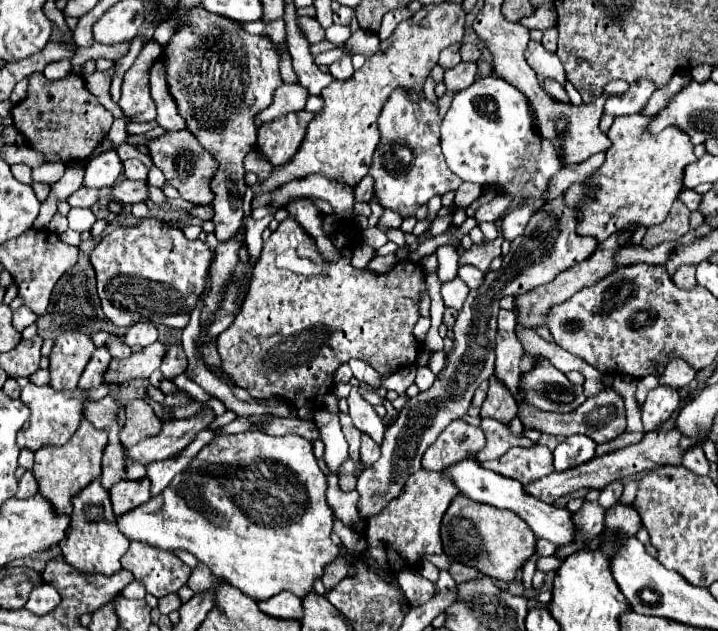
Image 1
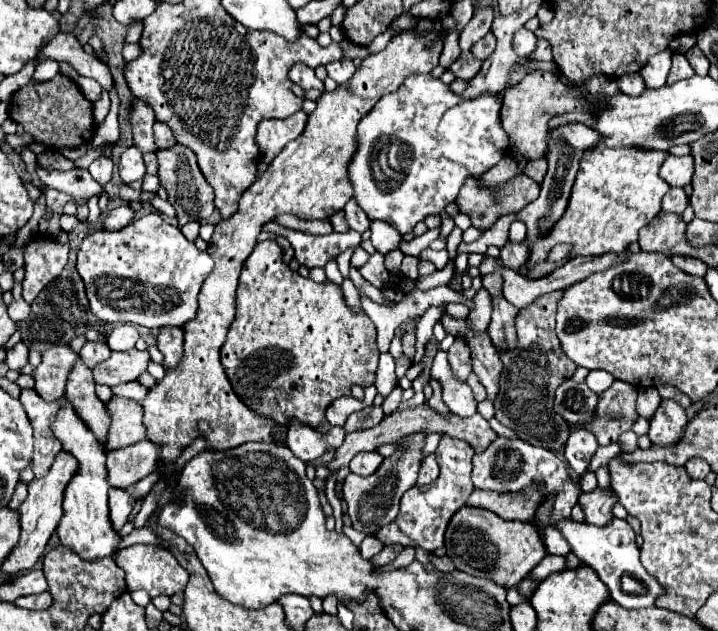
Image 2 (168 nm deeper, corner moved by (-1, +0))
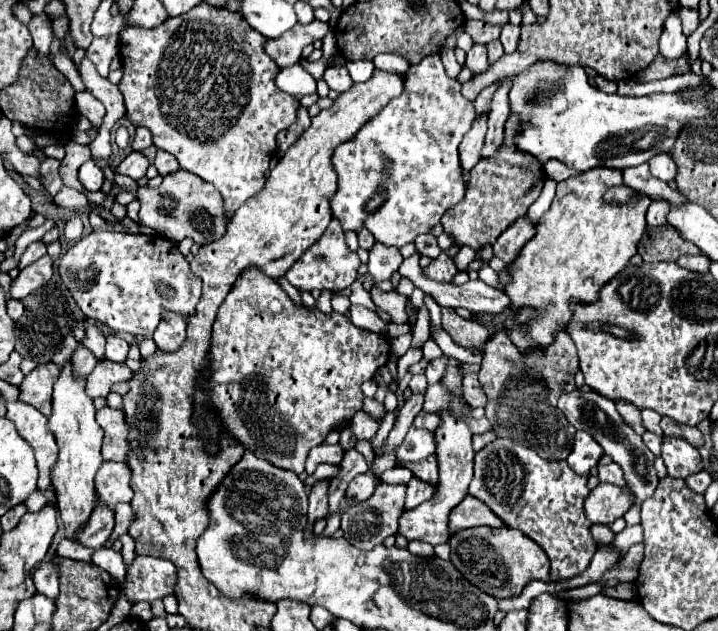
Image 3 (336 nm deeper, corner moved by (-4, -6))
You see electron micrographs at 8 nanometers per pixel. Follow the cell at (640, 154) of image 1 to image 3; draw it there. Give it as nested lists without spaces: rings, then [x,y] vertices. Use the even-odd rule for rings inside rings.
[[[607,166],[587,170],[557,184],[557,196],[551,208],[535,224],[535,236],[523,246],[519,258],[511,266],[513,282],[505,286],[511,308],[531,306],[543,316],[527,324],[507,322],[505,330],[511,340],[527,350],[531,346],[547,346],[553,332],[563,328],[571,318],[569,302],[595,302],[599,286],[619,274],[637,254],[637,244],[647,230],[647,208],[651,198],[637,196],[631,202],[605,202],[603,194],[615,186],[623,186],[623,172]]]

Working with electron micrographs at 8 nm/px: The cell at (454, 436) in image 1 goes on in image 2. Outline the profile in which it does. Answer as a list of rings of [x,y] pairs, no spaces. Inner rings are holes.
[[[430,454],[430,456],[424,458],[424,462],[422,462],[422,466],[420,466],[416,486],[432,484],[432,480],[436,480],[436,476],[438,476],[438,462],[436,462],[436,456]]]

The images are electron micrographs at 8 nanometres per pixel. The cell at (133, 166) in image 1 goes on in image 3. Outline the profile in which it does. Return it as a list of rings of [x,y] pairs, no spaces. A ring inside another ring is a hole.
[[[131,152],[123,162],[119,162],[113,170],[117,172],[117,174],[123,174],[123,176],[129,176],[129,178],[133,178],[133,180],[141,180],[141,178],[145,178],[145,172],[147,172],[147,166],[149,166],[149,162],[147,162],[147,158],[143,156],[143,152]]]

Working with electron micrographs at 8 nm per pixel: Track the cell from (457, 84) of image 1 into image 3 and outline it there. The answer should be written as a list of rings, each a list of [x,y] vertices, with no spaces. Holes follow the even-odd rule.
[[[473,44],[473,48],[467,52],[465,68],[469,68],[473,74],[481,74],[481,72],[485,72],[485,70],[489,68],[485,46],[481,46],[481,44]]]

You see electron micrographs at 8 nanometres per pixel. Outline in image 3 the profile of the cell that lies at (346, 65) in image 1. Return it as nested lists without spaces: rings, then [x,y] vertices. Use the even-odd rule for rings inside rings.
[[[329,66],[325,70],[323,78],[325,78],[327,86],[337,92],[347,92],[353,86],[353,78],[345,66]]]

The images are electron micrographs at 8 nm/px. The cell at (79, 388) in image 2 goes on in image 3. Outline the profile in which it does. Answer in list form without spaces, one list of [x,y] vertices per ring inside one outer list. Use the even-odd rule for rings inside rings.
[[[79,344],[79,348],[77,348],[75,354],[71,356],[71,368],[73,368],[75,376],[81,376],[81,378],[89,376],[91,370],[95,368],[95,364],[97,364],[95,356],[93,356],[83,344]]]

